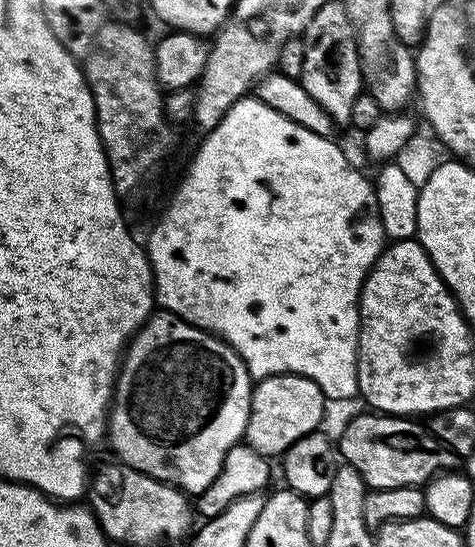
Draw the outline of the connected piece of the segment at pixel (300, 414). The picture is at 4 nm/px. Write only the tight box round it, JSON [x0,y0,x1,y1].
[244,375,326,457]

